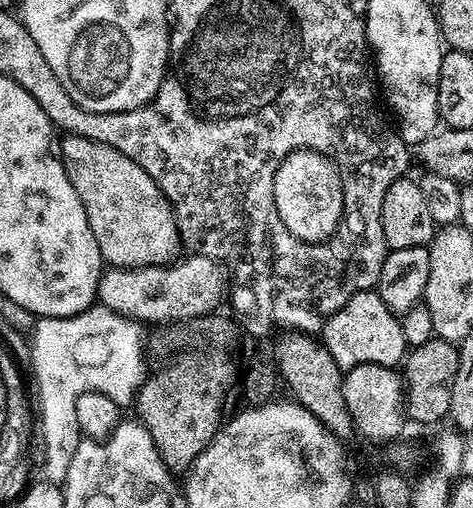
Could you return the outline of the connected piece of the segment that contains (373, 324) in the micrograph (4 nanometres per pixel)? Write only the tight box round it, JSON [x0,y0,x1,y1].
[323,289,407,371]

